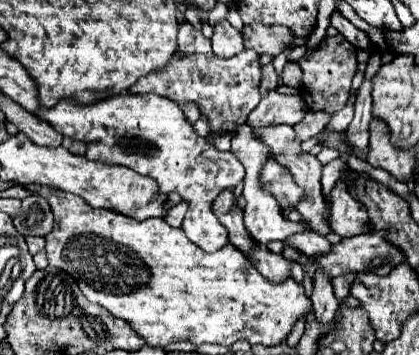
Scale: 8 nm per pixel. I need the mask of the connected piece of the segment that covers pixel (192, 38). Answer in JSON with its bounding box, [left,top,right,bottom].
[130,23,260,133]

